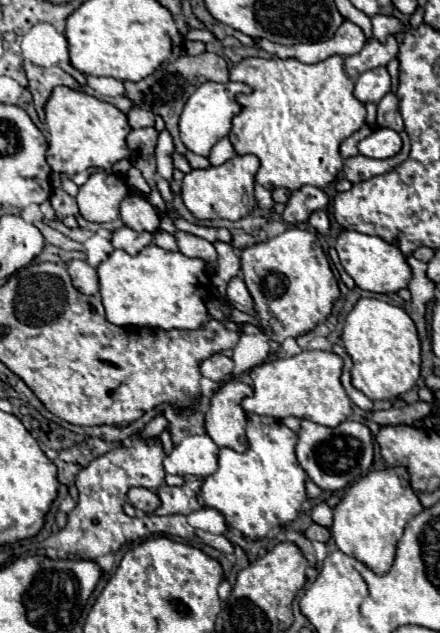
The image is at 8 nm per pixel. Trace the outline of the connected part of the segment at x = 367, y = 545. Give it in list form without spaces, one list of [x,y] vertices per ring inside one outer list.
[[[386,468],[370,472],[356,480],[334,508],[334,524],[330,534],[334,544],[348,556],[366,564],[374,574],[382,576],[390,570],[396,554],[396,542],[400,540],[406,522],[420,514],[424,508],[410,488],[410,476],[404,468]]]

